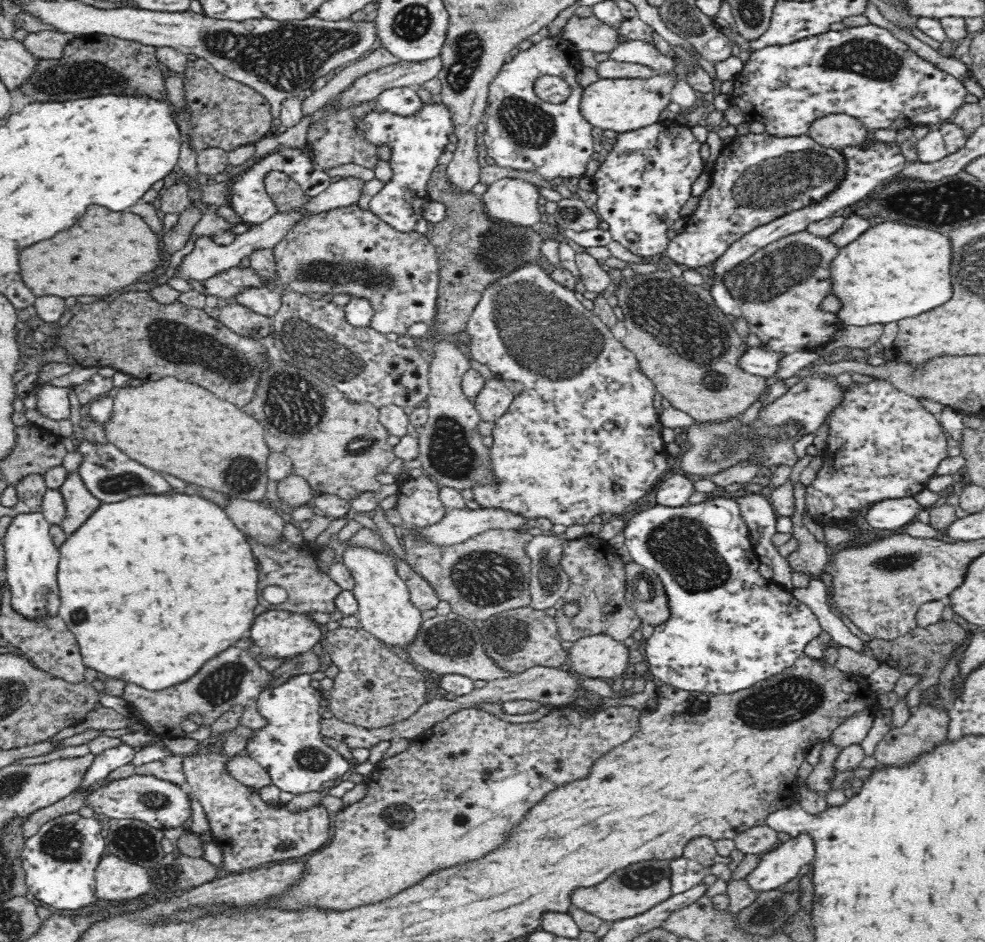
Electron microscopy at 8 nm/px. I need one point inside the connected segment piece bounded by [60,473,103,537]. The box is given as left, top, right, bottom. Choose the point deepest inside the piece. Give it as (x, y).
(80, 503)

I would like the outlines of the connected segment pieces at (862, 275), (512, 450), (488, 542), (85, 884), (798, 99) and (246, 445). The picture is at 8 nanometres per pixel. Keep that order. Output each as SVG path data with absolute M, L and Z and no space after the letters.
M898 222L870 228L834 262L832 294L842 303L838 317L844 324L857 327L885 325L944 306L954 296L952 242L940 232Z
M538 264L527 265L516 274L501 279L482 294L482 300L478 302L466 324L466 331L473 336L469 349L472 359L480 364L485 364L496 376L524 384L522 393L514 398L513 404L506 414L502 418L498 418L491 434L490 455L492 455L492 467L494 467L494 473L499 478L499 482L494 485L479 485L472 489L475 502L484 508L512 512L526 520L546 518L552 524L569 527L576 526L576 524L588 524L594 516L600 516L606 512L620 514L626 508L630 508L632 504L640 504L646 499L648 492L658 486L658 482L664 476L662 472L668 470L668 453L662 439L662 424L653 405L656 393L654 383L639 369L637 358L624 347L615 331L610 330L599 317L592 313L592 310L582 306L576 299L574 291L554 282Z
M491 528L468 538L462 544L444 546L444 548L438 548L427 542L417 542L409 535L401 536L401 543L404 545L404 552L406 552L405 561L432 585L441 601L450 603L452 612L470 620L485 621L496 614L530 606L532 558L528 555L526 546L532 542L532 538L534 538L532 534L523 534L518 530Z
M77 811L42 824L36 835L25 840L21 854L29 896L56 910L82 910L90 906L96 902L96 868L107 853L102 824L96 818L84 818Z
M866 24L855 27L848 27L839 31L826 32L826 34L818 34L818 36L804 38L804 40L798 40L794 44L788 45L776 45L766 46L762 50L756 50L750 54L748 60L743 64L742 70L732 78L735 81L735 87L730 94L732 102L737 105L743 114L743 121L750 122L762 122L765 126L765 132L772 136L786 138L790 136L806 136L810 134L810 128L816 120L824 118L824 116L830 116L830 114L846 114L859 120L864 126L872 132L873 130L904 130L906 128L914 128L915 126L930 126L936 127L938 125L950 122L957 110L965 103L964 97L968 94L963 83L942 71L934 64L919 57L914 51L908 47L908 44L901 42L886 28L876 26L876 24Z
M166 376L156 381L145 381L138 387L124 387L114 397L114 416L104 424L104 430L113 445L130 454L130 458L138 460L142 466L174 474L180 480L194 482L225 495L233 494L234 497L253 501L265 500L269 481L267 462L272 450L266 442L262 424L238 406L214 398L212 392L197 384L186 384Z

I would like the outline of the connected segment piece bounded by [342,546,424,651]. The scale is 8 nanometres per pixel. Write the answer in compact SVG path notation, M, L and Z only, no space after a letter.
M348 546L342 554L342 563L354 575L352 592L358 599L357 620L362 628L370 631L376 638L400 651L406 650L420 634L422 614L410 600L406 583L401 580L395 569L395 556L386 552L374 552L367 548Z

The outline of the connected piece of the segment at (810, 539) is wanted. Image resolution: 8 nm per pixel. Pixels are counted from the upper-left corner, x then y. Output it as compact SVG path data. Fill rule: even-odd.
M800 481L793 488L795 511L791 519L793 523L793 537L798 541L798 547L788 554L790 567L794 572L807 574L811 579L821 580L824 568L829 562L829 549L824 543L818 542L802 524L802 514L805 507L806 486Z

